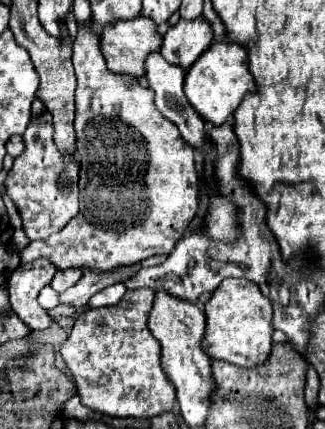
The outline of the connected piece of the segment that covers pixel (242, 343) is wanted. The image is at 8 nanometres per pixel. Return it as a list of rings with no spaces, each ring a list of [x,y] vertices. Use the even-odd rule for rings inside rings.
[[[225,279],[205,303],[205,319],[207,333],[203,347],[211,359],[227,361],[239,367],[259,367],[267,361],[273,347],[273,307],[253,281]]]

